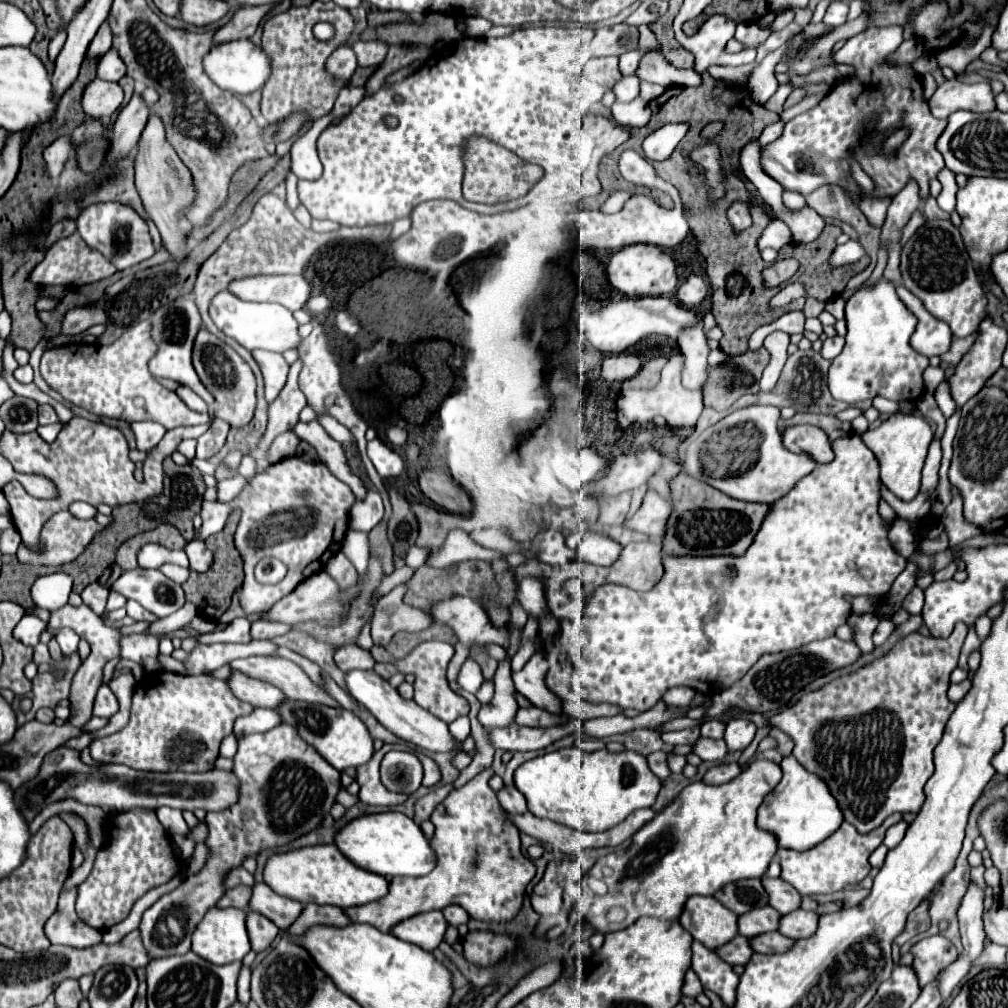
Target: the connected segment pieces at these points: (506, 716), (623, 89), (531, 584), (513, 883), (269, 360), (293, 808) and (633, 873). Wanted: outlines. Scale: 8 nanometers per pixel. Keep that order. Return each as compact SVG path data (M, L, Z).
M500 661L500 667L494 675L494 683L496 683L496 693L492 701L488 705L482 705L478 711L478 721L484 727L510 725L518 711L516 689L510 677L510 661Z
M628 75L622 81L618 81L612 87L612 91L616 93L616 101L630 103L632 99L636 99L638 97L638 85L640 85L640 79L636 79L634 75Z
M524 577L518 583L518 601L526 609L526 613L532 613L540 617L540 613L546 611L546 601L544 601L544 591L542 583L536 581L534 577Z
M492 767L484 769L478 773L472 781L468 781L460 789L452 789L450 795L436 805L430 821L436 827L436 833L432 837L432 849L436 851L438 865L428 877L394 877L390 881L390 893L378 901L372 901L368 905L344 909L348 915L350 923L368 923L374 925L376 929L390 933L394 925L400 921L406 921L418 913L424 911L434 911L434 909L444 909L448 905L460 905L464 907L472 919L486 921L486 923L510 923L524 901L524 891L526 885L532 881L536 875L536 867L530 859L522 855L520 849L520 831L512 825L512 821L506 817L506 813L500 809L500 803L496 801L496 793L488 785L490 777L494 775Z
M252 351L256 363L262 369L264 375L264 385L266 385L266 401L274 401L280 391L286 385L288 379L288 369L290 365L286 363L286 359L280 353L272 353L272 351Z
M278 725L266 733L244 735L238 739L238 751L232 757L232 773L238 779L238 801L224 811L206 815L208 857L202 869L188 875L174 891L162 895L144 911L140 933L152 959L182 955L190 951L190 939L204 915L224 897L224 877L240 867L252 853L282 847L322 825L342 789L340 771L336 771L312 745L308 745L292 725Z
M762 759L750 763L750 767L730 783L718 787L704 785L702 781L690 783L672 805L648 821L640 831L636 831L632 843L626 849L616 849L592 865L592 869L582 879L582 895L574 905L574 911L580 913L580 917L598 933L606 935L632 925L638 917L644 915L664 921L678 921L690 895L714 895L728 883L762 877L778 847L770 833L756 827L756 811L764 795L780 781L780 777L780 765Z

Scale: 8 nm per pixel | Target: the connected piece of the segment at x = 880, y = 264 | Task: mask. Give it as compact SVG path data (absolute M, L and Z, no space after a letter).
M884 246L879 248L878 251L878 260L876 267L872 273L872 277L866 281L866 283L876 283L878 279L880 279L883 276L883 271L886 267L888 260L888 252Z

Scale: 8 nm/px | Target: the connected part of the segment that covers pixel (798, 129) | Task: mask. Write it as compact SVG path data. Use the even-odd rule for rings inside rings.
M898 25L868 27L860 35L848 39L844 47L834 53L834 61L854 65L856 75L840 81L814 109L800 113L792 121L788 121L784 133L774 143L764 145L760 149L764 173L778 181L784 191L794 191L804 197L808 197L820 185L836 181L840 181L846 191L858 193L858 187L848 173L848 147L858 145L856 157L862 169L876 183L874 195L896 195L912 177L918 181L920 195L924 201L928 195L930 179L936 179L936 175L944 169L944 159L936 149L936 139L944 131L946 119L936 119L930 113L928 103L922 97L922 81L908 65L890 67L886 63L886 57L896 51L900 43L902 27ZM872 113L880 113L880 121L874 125L872 131L884 131L888 127L912 129L910 137L898 149L896 159L888 159L882 153L882 147L872 147L866 139L862 139Z

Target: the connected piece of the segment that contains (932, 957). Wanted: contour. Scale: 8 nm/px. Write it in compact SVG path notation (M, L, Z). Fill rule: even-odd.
M934 935L918 941L916 945L912 945L910 953L914 955L912 969L918 977L920 989L924 989L924 985L928 985L940 969L944 969L948 963L952 963L958 957L956 947L942 935Z

